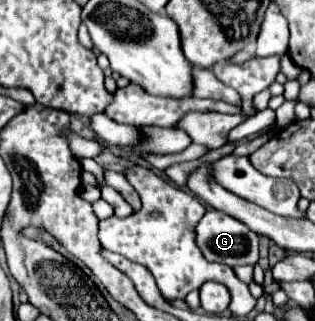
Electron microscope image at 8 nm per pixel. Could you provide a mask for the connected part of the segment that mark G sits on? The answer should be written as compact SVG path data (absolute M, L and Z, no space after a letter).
M207 210L207 214L197 224L197 246L201 248L203 256L209 262L227 264L231 268L243 266L243 264L255 266L259 260L259 238L257 238L257 234L253 230L245 228L245 224L241 224L239 220L225 216L225 212L219 212L219 210Z

